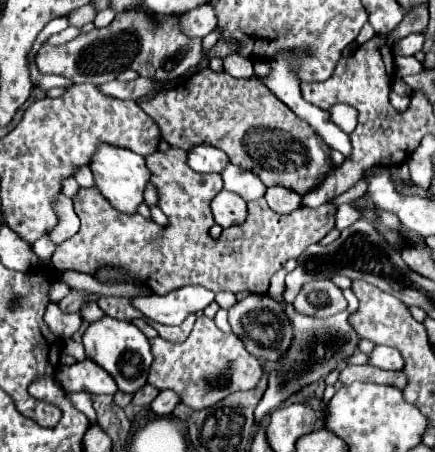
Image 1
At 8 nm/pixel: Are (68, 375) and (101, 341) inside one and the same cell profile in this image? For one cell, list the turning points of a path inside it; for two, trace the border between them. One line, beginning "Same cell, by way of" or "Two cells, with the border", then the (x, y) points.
Two cells, with the border (87, 359), (93, 360), (102, 366), (116, 381), (118, 390)

